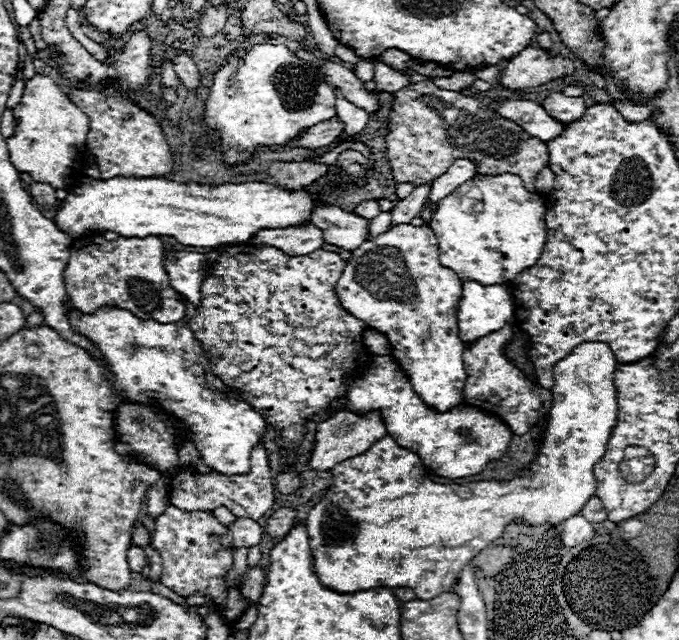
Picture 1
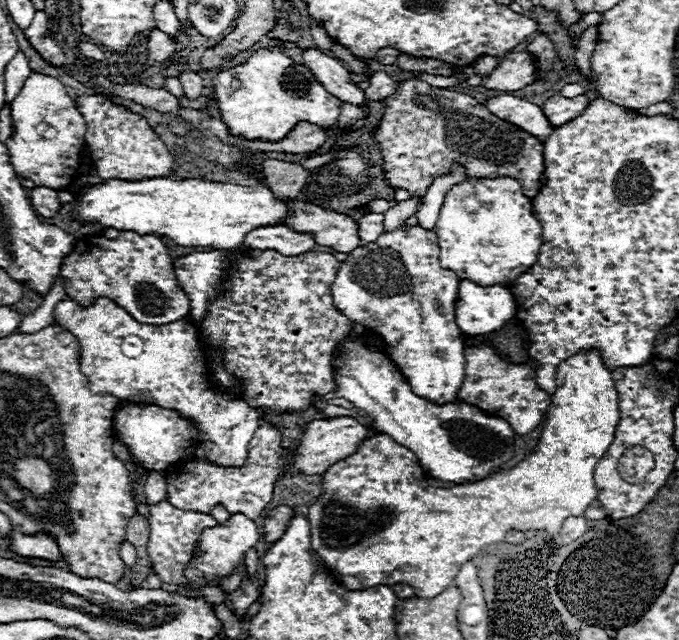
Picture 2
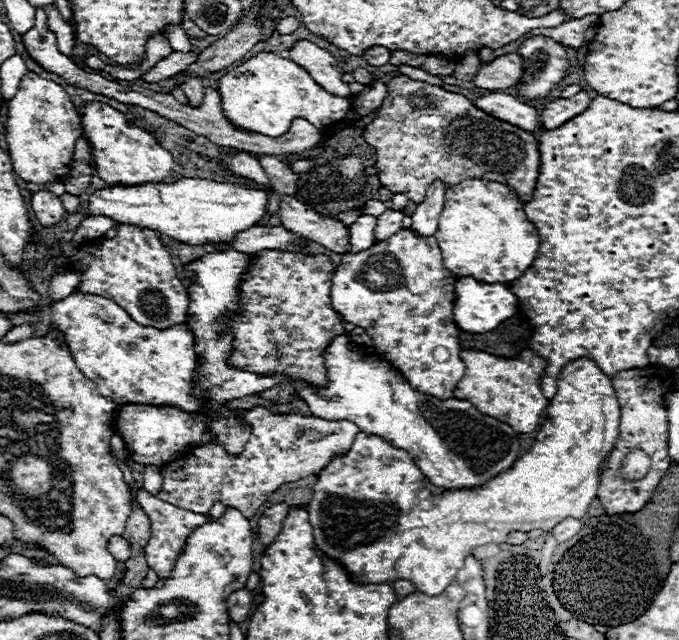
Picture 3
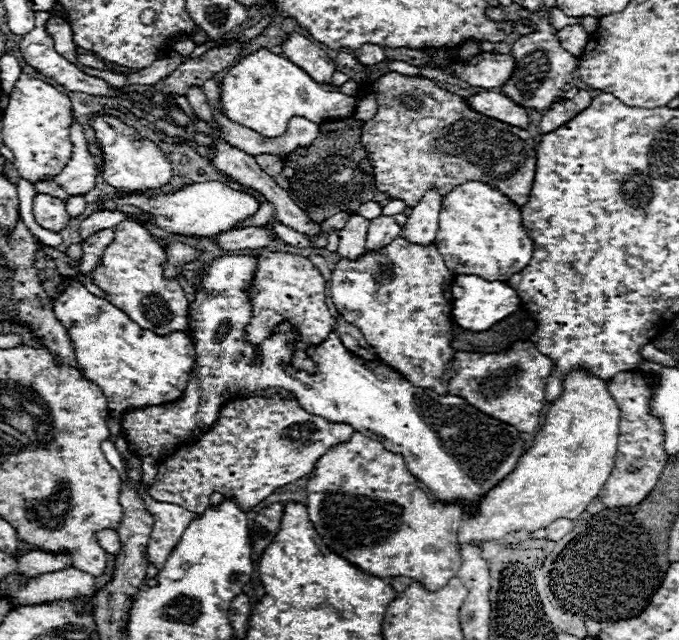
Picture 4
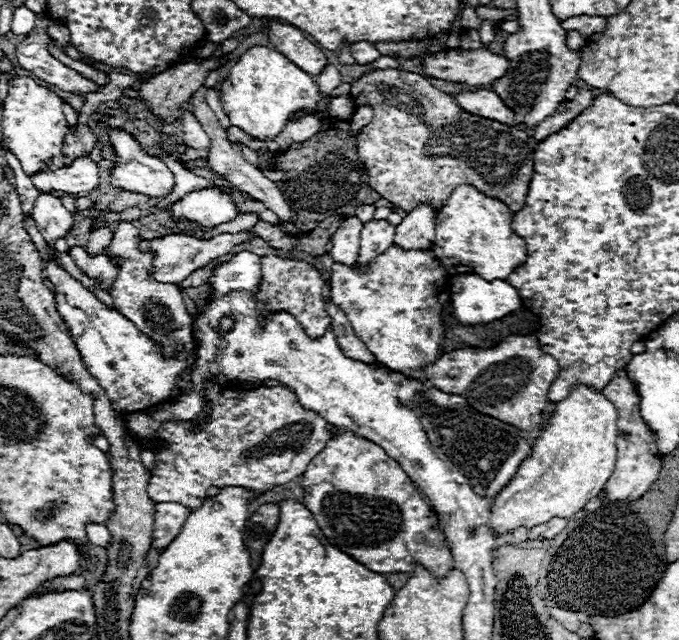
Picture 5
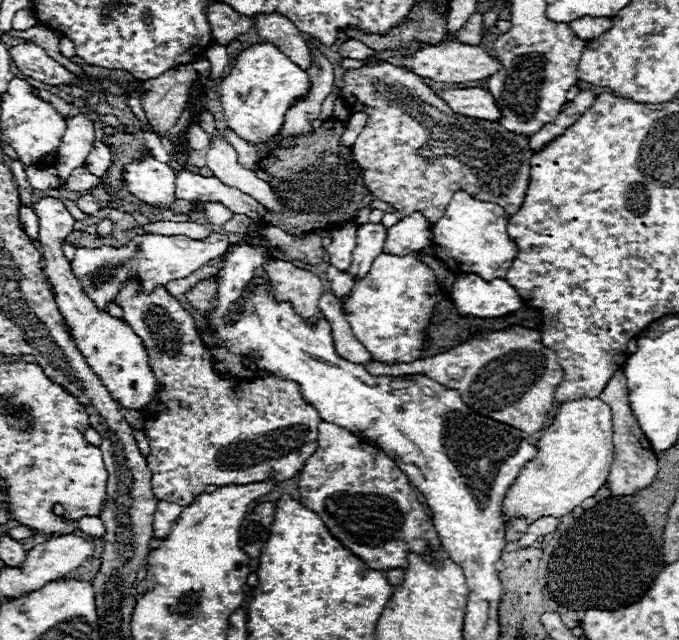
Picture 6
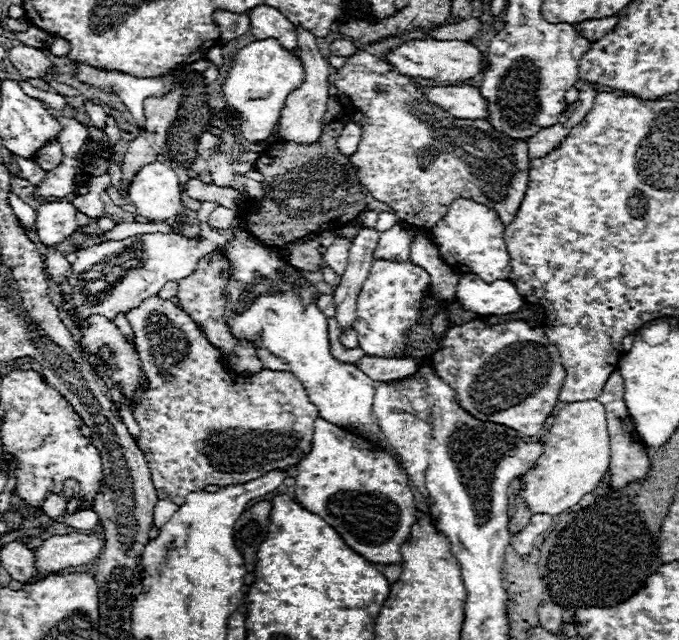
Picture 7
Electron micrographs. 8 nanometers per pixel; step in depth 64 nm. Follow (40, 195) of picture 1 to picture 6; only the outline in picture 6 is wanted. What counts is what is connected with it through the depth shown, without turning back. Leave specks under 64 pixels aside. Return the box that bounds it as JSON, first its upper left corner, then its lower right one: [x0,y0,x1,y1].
[34,198,160,410]

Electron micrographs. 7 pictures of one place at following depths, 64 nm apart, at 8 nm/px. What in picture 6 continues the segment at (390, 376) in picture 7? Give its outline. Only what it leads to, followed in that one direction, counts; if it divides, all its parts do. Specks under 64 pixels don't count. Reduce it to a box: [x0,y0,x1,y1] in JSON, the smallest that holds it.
[366,326,562,434]

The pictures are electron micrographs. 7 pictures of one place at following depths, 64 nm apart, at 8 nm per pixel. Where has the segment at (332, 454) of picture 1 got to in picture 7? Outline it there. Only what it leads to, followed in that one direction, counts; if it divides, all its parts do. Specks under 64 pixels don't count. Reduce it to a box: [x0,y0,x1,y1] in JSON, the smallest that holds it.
[126,298,318,506]

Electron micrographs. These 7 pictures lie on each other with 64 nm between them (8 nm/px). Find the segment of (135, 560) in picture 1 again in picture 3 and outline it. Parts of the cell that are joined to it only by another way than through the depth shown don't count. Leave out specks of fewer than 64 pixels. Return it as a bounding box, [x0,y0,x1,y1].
[110,538,130,562]

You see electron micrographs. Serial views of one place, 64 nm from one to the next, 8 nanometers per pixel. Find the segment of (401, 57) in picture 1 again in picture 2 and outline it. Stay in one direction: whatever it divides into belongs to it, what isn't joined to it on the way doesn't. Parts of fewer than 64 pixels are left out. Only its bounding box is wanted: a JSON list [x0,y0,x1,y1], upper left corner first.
[374,48,400,64]

